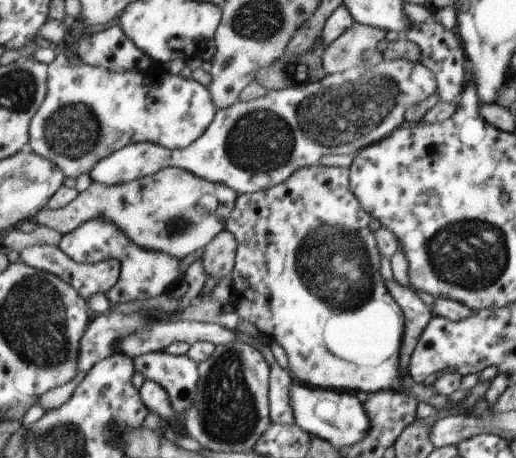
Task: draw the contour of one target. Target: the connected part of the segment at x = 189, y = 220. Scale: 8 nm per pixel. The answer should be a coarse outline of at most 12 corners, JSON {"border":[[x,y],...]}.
{"border":[[179,167],[92,182],[34,216],[62,235],[113,222],[133,244],[185,258],[237,192]]}

